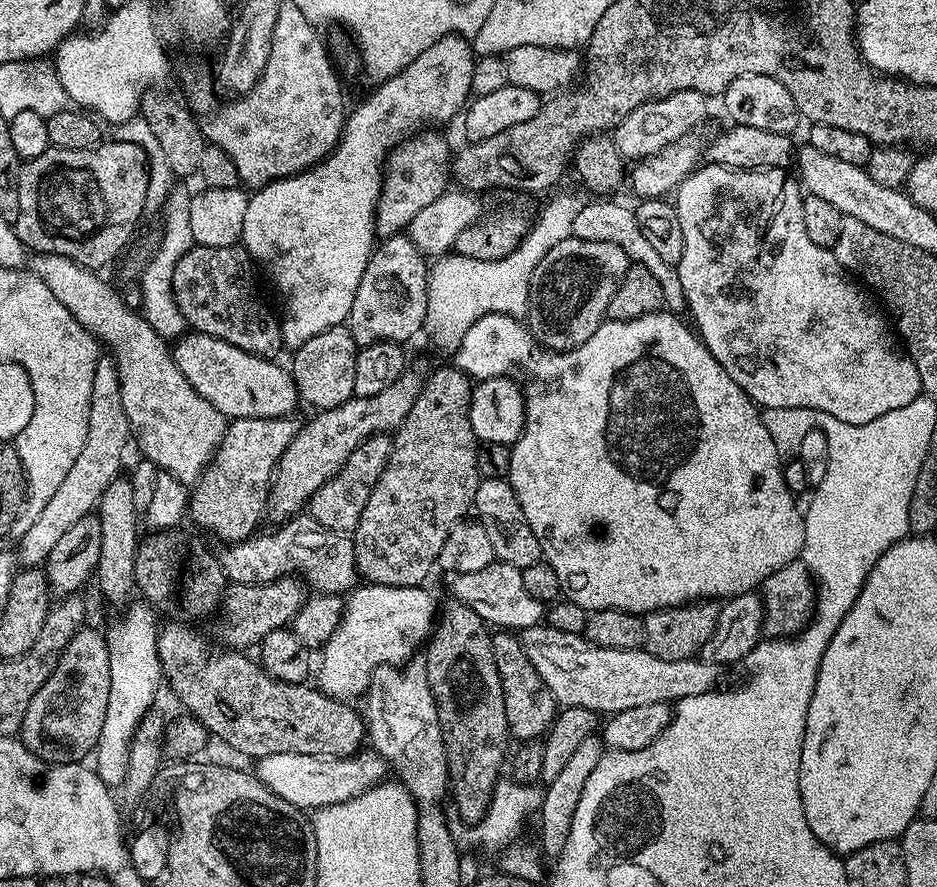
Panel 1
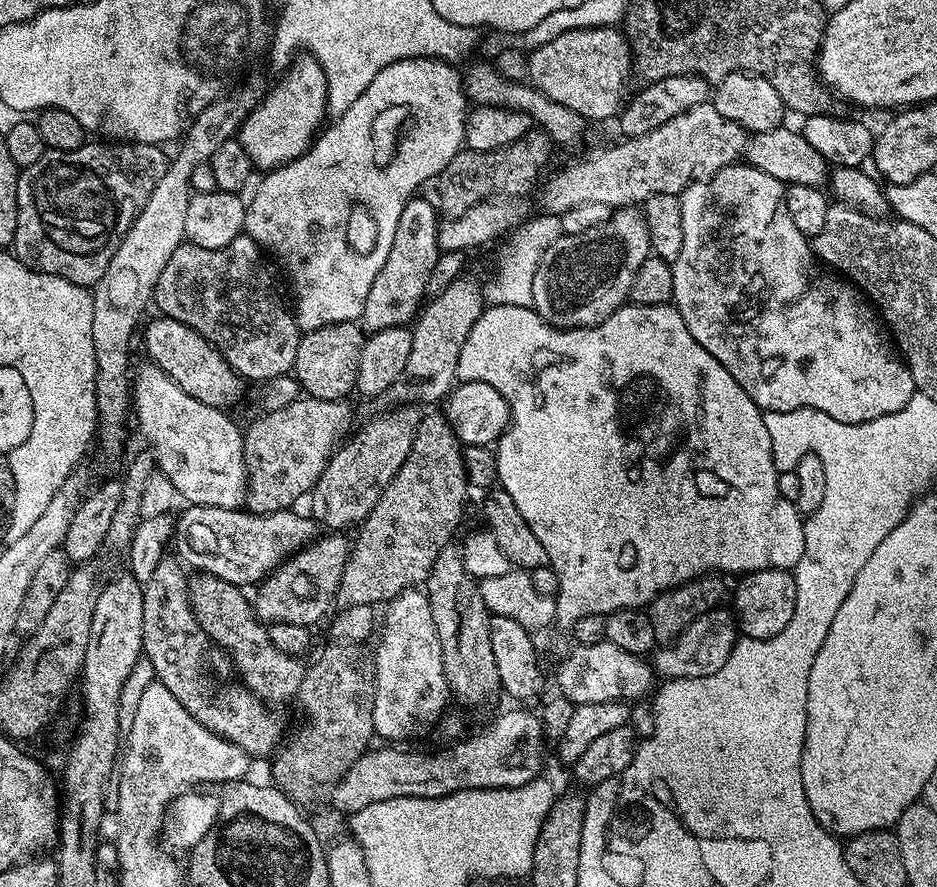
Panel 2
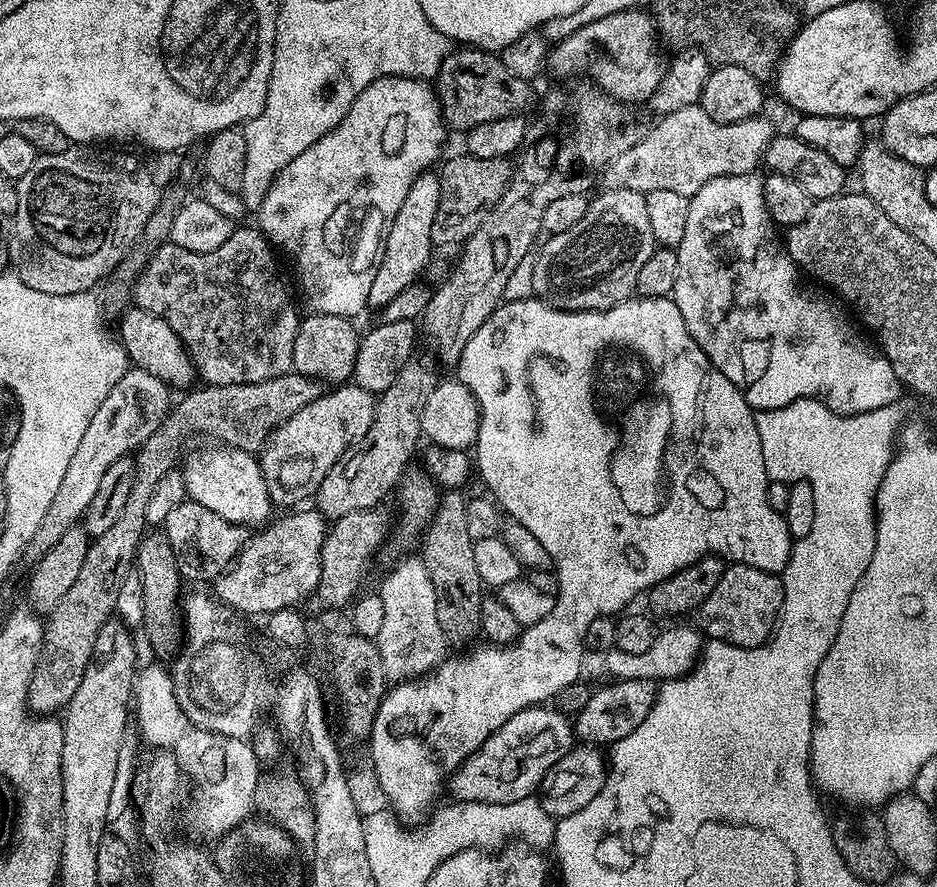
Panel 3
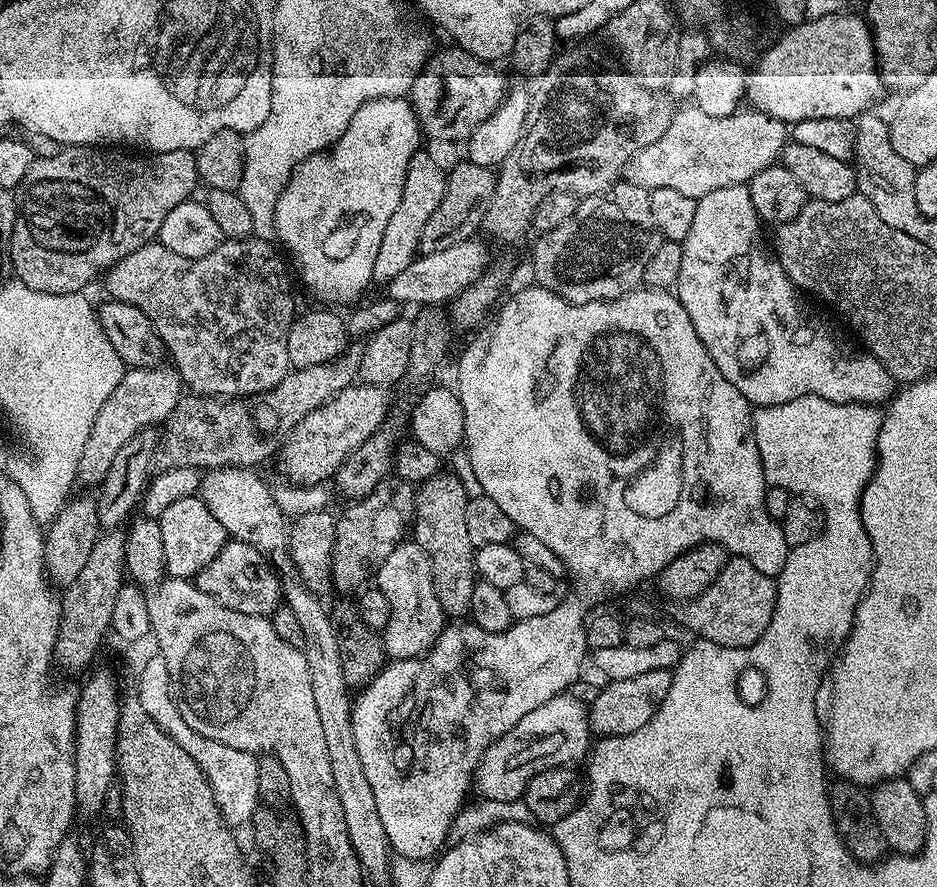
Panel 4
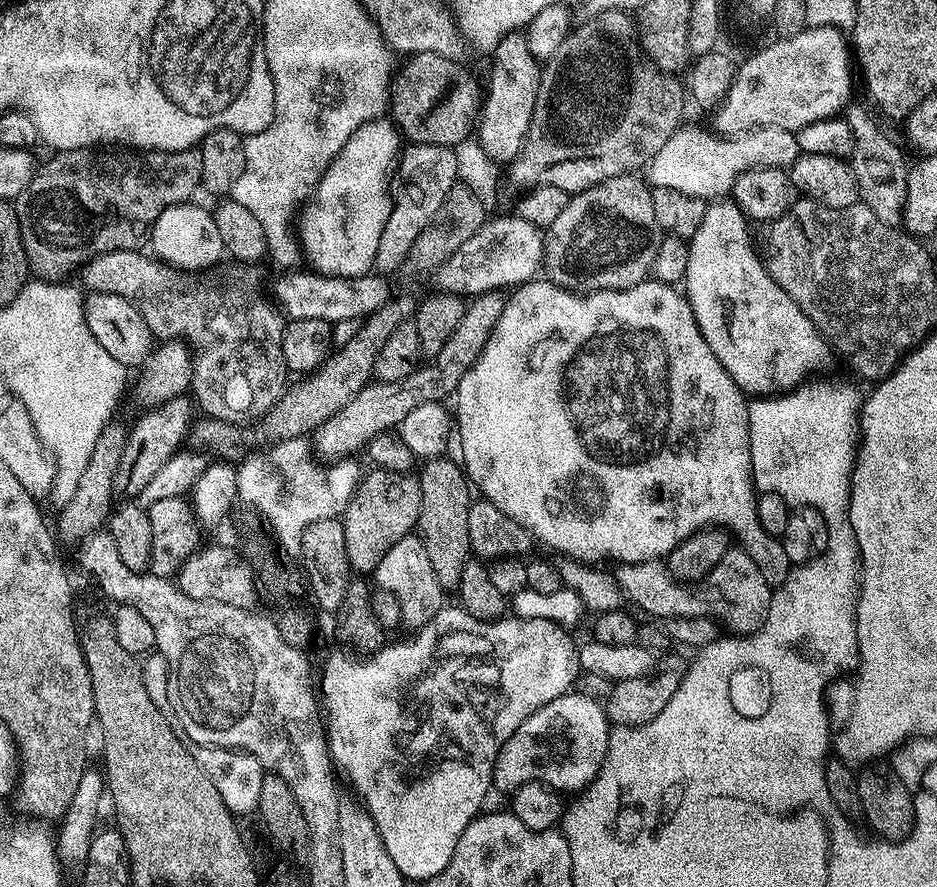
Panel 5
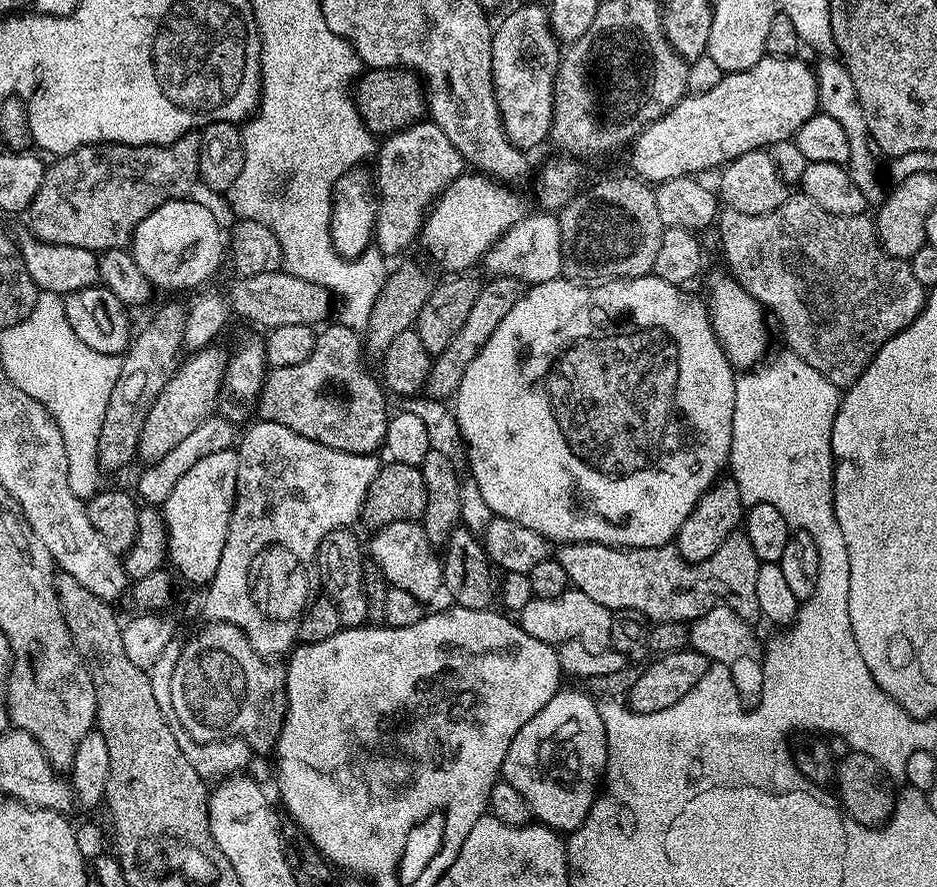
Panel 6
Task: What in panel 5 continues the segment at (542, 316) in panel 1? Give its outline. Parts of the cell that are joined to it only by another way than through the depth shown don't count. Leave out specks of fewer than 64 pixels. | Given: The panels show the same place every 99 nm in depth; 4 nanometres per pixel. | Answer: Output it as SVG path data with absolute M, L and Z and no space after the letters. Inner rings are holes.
M636 174L615 176L606 182L595 184L593 188L588 188L585 192L577 192L568 199L566 210L562 210L562 214L558 214L558 218L554 218L554 222L550 222L550 226L544 232L544 263L542 268L546 273L547 279L551 280L553 284L557 284L559 288L565 288L567 292L578 292L581 294L589 292L622 292L625 288L633 288L634 285L649 279L652 263L654 262L654 254L658 254L662 233L658 226L658 218L654 218L652 188L643 179L640 181L638 177L639 175Z

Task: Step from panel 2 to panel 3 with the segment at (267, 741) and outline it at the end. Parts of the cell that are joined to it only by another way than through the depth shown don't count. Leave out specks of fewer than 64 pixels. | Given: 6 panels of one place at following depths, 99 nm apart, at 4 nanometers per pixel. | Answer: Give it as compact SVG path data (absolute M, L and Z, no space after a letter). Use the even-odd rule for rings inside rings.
M152 530L141 540L136 551L135 571L142 582L144 599L144 623L142 633L148 639L157 661L168 662L179 653L182 647L182 577L178 570L178 558L174 558L174 546L162 530Z

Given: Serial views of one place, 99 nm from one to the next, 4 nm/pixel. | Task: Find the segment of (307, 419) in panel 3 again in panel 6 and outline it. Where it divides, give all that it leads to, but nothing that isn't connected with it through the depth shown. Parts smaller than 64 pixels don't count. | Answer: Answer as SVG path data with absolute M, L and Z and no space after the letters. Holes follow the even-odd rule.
M494 276L485 279L480 285L478 298L474 300L474 307L470 310L469 317L462 324L462 330L457 332L456 337L442 350L442 354L435 357L432 362L432 369L428 375L426 392L429 397L438 401L447 401L455 397L458 386L462 386L462 377L466 375L466 370L474 358L478 358L478 350L490 342L490 334L498 330L498 325L510 310L514 310L514 305L524 297L526 285L522 280L515 280L513 276Z

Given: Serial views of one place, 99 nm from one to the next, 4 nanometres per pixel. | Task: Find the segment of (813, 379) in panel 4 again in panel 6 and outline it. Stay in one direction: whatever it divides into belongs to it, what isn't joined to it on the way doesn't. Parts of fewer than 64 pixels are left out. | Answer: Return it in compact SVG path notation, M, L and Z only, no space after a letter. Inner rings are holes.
M723 275L713 278L712 285L708 288L708 296L706 295L708 314L712 317L712 328L733 369L751 370L769 355L768 324L764 321L766 309L744 289L740 281L732 279L731 275Z

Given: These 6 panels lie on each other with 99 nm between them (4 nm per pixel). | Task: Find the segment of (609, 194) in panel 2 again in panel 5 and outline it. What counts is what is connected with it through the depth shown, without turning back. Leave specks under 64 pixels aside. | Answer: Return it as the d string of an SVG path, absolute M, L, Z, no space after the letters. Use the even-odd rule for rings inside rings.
M687 126L676 131L647 165L647 179L651 187L678 190L682 194L699 196L705 202L712 202L731 193L741 172L748 172L752 168L788 170L802 154L796 133L786 130L762 128L747 134L736 134L731 138L721 138L709 132L699 132L698 129Z

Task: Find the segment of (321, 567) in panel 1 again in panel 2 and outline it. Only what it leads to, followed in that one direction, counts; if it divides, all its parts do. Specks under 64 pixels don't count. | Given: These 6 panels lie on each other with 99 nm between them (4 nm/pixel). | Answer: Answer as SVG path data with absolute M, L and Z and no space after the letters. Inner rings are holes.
M193 504L174 520L174 548L176 544L179 559L197 573L216 575L239 586L257 585L273 569L283 565L293 550L311 544L317 536L318 525L311 515L299 516L292 508L258 516L239 508Z

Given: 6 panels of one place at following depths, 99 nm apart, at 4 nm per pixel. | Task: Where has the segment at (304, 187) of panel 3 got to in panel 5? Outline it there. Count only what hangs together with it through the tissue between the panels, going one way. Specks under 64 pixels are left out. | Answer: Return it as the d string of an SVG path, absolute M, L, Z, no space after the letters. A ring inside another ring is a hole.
M391 119L372 120L369 124L356 128L354 134L350 134L350 142L342 146L334 162L330 162L330 166L322 174L310 202L303 205L300 220L300 240L306 260L312 263L309 265L321 276L367 276L373 271L378 254L378 241L382 238L382 229L386 227L386 218L390 218L390 185L394 180L396 162L401 151L402 137Z

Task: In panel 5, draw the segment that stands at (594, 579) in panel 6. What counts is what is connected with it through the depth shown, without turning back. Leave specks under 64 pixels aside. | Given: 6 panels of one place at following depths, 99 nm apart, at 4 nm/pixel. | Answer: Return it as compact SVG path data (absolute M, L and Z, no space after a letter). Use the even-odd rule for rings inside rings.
M733 546L728 549L722 562L706 574L706 578L694 581L693 584L685 584L684 581L674 578L670 574L667 563L660 560L647 560L637 564L622 564L615 569L614 577L620 585L621 592L624 593L627 603L637 604L644 612L649 612L649 617L665 620L666 618L698 618L699 616L711 616L717 621L729 624L733 628L733 633L740 636L749 636L751 632L757 632L764 627L766 618L770 614L770 602L774 589L762 578L762 570L754 566L754 558L740 546Z

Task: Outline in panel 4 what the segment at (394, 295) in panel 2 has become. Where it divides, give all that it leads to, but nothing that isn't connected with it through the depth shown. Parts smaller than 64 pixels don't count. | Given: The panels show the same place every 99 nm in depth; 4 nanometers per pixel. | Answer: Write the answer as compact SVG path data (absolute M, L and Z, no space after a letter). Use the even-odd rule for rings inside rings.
M421 150L412 157L410 166L406 170L406 182L402 188L402 202L398 202L394 214L390 218L386 230L382 233L382 246L378 246L378 258L374 258L374 274L373 281L380 286L387 286L391 280L398 278L398 274L402 274L402 270L406 270L406 266L410 266L410 262L415 260L420 252L420 239L422 238L422 230L426 230L426 222L430 222L430 214L434 214L434 210L438 210L438 202L442 202L442 194L446 194L446 182L448 181L448 172L438 161L432 156L427 156L427 151Z

